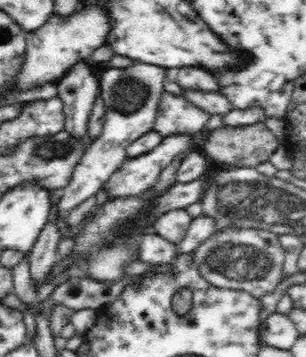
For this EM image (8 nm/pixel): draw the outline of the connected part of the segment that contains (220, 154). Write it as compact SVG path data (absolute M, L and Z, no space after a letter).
M264 121L248 126L221 126L207 133L208 138L202 148L204 154L231 168L254 168L268 162L279 145Z

